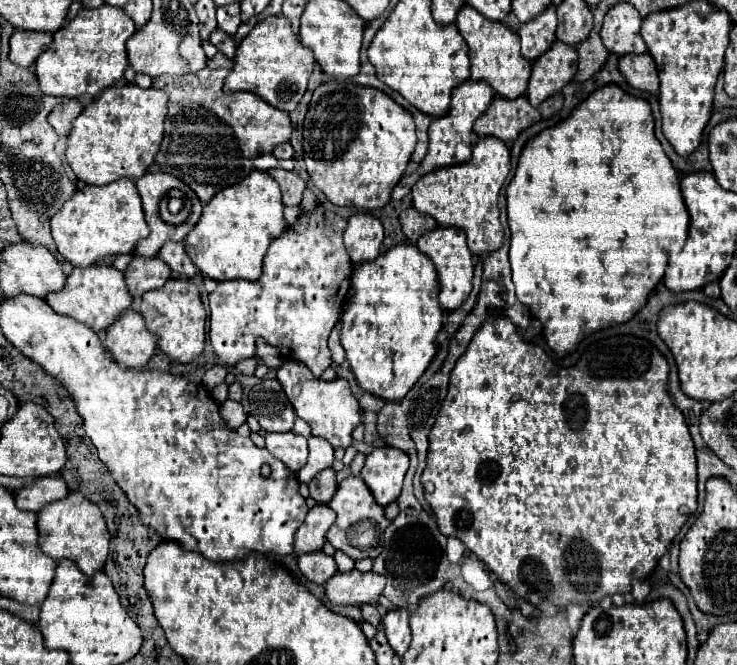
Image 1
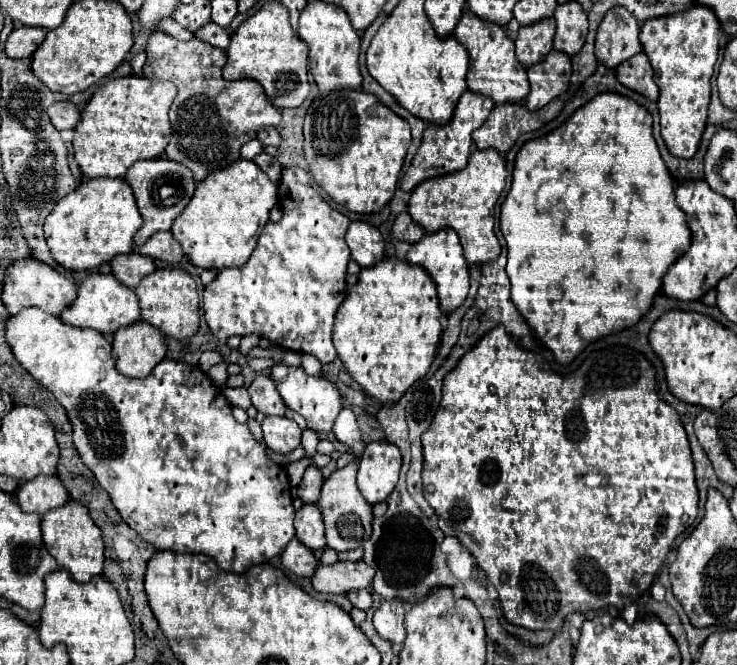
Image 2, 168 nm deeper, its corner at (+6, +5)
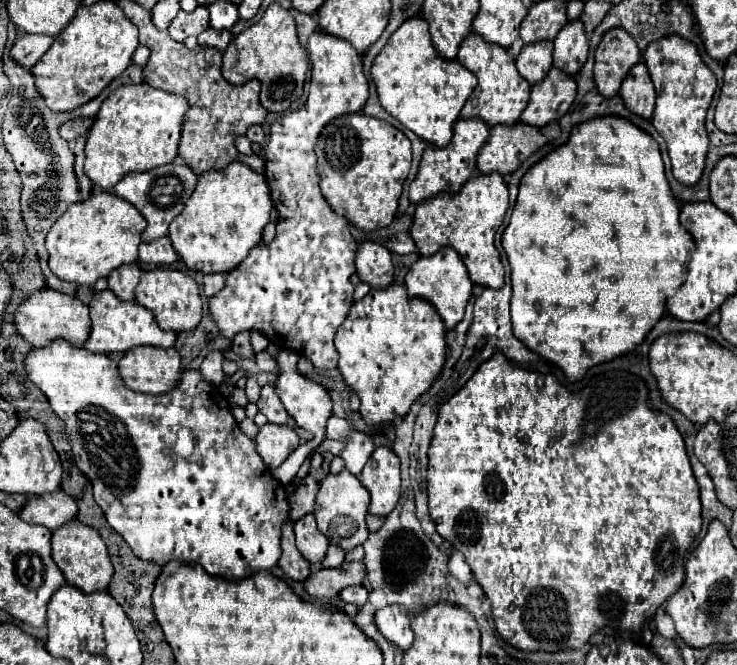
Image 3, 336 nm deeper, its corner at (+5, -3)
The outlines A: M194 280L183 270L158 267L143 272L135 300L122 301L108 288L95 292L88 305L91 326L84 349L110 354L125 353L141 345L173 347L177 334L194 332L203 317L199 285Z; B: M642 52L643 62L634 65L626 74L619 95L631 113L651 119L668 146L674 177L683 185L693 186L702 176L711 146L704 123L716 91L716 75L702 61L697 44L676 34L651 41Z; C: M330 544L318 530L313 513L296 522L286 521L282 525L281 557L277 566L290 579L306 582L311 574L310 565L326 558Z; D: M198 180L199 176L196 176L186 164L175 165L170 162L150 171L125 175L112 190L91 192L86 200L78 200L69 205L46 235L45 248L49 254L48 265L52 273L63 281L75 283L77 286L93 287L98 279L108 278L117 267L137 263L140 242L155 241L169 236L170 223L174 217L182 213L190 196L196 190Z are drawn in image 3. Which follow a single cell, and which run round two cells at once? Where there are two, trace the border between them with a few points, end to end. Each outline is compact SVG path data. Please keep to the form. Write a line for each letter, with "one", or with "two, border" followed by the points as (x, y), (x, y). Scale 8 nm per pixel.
A: two, border (134, 300), (145, 306), (153, 314), (155, 322), (161, 329), (172, 331), (176, 334)
B: two, border (642, 62), (645, 64), (647, 73), (654, 85), (656, 95), (651, 118)
C: two, border (293, 522), (292, 529), (295, 546), (311, 563)
D: two, border (111, 192), (128, 200), (143, 216), (146, 224), (141, 233), (141, 241)

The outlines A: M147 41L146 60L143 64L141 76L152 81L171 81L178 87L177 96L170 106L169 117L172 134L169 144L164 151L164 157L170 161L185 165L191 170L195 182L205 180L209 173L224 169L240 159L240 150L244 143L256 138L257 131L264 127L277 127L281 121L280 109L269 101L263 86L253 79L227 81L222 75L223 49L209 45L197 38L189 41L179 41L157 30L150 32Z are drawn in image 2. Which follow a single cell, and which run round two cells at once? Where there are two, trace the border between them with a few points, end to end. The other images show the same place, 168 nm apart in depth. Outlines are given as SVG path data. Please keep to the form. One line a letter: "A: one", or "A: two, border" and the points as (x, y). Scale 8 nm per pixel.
A: one

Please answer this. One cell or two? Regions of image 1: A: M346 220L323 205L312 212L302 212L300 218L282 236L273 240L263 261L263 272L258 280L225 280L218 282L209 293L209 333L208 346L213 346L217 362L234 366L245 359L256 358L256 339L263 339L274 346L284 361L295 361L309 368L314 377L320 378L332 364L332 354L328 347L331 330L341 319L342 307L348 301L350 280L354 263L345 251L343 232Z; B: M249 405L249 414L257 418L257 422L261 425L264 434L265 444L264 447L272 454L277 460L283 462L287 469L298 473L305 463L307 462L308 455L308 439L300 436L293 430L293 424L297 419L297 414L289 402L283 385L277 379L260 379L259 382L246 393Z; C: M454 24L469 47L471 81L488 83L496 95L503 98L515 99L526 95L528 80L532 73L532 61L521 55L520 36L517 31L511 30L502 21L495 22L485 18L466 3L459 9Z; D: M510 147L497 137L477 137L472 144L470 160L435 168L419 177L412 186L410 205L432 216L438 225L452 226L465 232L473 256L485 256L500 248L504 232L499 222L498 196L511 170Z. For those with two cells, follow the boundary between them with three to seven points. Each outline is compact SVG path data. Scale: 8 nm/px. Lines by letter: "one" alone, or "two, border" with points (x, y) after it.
A: one
B: two, border (291, 431), (269, 431), (264, 434)
C: one
D: one

